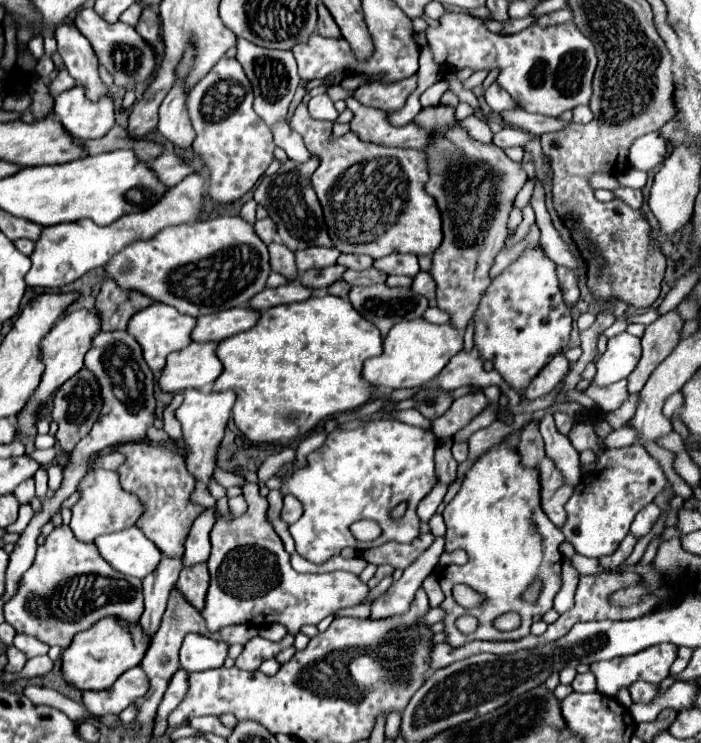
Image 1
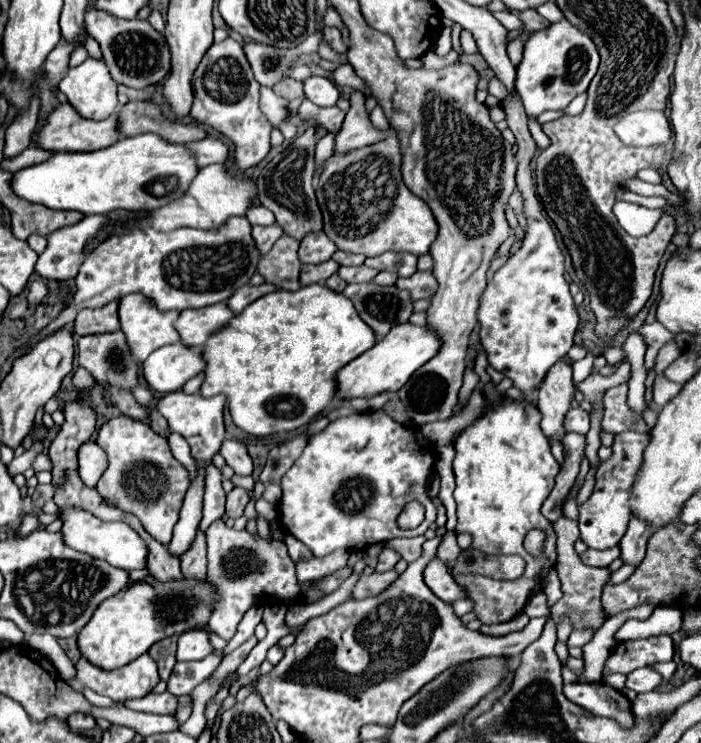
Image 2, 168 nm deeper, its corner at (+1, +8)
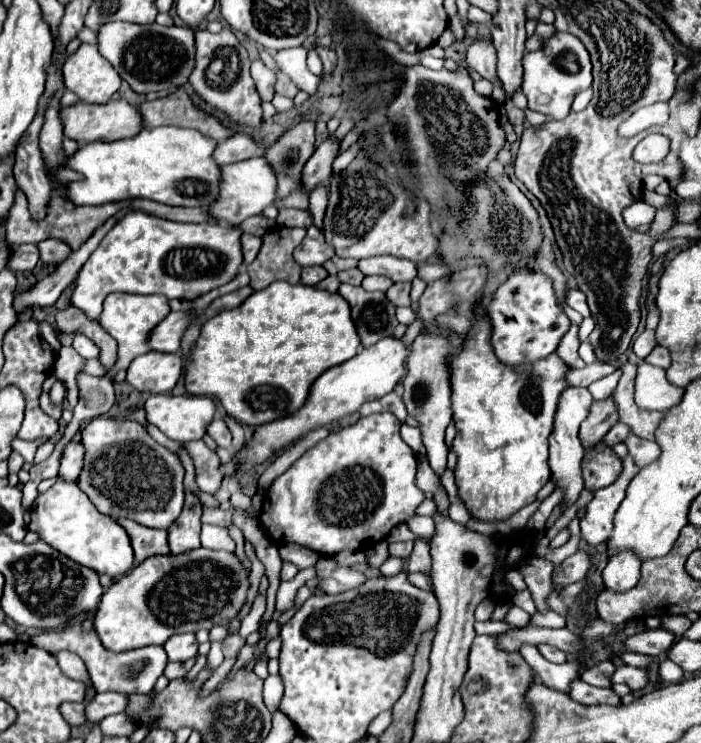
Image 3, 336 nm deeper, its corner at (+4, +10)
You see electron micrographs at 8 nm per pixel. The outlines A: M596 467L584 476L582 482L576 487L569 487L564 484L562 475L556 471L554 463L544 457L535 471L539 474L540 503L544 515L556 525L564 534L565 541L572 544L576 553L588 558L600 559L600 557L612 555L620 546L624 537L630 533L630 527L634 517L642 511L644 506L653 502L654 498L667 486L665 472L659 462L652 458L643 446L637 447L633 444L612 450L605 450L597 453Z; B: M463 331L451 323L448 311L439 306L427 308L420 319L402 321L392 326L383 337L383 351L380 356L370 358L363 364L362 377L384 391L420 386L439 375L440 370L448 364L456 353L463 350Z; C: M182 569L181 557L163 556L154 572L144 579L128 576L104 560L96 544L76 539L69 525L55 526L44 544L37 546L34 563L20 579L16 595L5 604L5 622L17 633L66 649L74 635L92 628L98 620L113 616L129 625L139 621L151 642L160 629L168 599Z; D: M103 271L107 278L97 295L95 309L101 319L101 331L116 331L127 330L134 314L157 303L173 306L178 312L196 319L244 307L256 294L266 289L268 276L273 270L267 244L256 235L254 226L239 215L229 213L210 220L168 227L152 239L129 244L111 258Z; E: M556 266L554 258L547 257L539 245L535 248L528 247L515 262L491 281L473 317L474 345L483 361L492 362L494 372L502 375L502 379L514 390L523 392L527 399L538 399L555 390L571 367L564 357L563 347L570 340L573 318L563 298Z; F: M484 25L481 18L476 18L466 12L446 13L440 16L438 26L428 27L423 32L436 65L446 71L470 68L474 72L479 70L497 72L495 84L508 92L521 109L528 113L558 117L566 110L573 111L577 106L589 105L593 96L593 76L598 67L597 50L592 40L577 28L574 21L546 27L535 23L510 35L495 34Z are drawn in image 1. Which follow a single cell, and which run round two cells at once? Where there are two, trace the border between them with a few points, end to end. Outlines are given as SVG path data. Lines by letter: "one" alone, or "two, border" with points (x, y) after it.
A: two, border (573, 487), (569, 498), (564, 504), (566, 517), (559, 528)
B: two, border (423, 317), (433, 323), (450, 323)
C: two, border (142, 579), (144, 608), (139, 620)
D: two, border (106, 278), (112, 278), (123, 289), (129, 288), (141, 291), (157, 302)
E: two, border (562, 351), (558, 351), (531, 378), (523, 392)
F: one

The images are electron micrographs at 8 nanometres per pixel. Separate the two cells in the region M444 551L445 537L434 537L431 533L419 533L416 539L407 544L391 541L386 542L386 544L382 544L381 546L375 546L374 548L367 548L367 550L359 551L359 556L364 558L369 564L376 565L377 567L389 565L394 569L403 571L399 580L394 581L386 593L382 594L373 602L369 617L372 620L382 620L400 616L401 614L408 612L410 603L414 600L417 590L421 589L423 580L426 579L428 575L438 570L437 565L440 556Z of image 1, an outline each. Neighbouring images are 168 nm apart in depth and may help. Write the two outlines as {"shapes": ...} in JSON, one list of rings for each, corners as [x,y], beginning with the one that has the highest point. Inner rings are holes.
{"shapes":[[[[419,533],[416,539],[407,544],[395,541],[386,542],[381,546],[359,551],[359,556],[377,567],[389,565],[394,569],[403,571],[432,545],[433,540],[434,535],[431,533]]],[[[434,537],[432,545],[403,570],[402,576],[391,584],[386,593],[373,602],[369,617],[372,620],[382,620],[408,612],[423,580],[438,570],[437,565],[444,551],[445,537]]]]}

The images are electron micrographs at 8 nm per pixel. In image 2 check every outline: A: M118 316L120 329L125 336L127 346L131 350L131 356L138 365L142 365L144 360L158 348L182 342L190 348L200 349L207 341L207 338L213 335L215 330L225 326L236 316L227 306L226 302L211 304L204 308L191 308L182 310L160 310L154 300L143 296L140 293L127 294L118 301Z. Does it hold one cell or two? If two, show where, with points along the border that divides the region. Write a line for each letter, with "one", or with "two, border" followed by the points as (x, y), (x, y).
A: two, border (179, 313), (178, 318), (174, 322), (174, 329), (180, 341)

